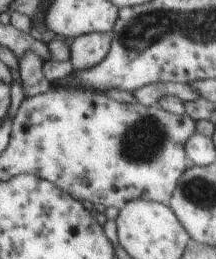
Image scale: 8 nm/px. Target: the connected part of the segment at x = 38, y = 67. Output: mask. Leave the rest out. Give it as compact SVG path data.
M27 51L18 60L18 63L19 77L21 77L25 96L34 96L49 91L53 82L49 81L43 74L42 64L44 60L39 55L35 55L33 51Z

